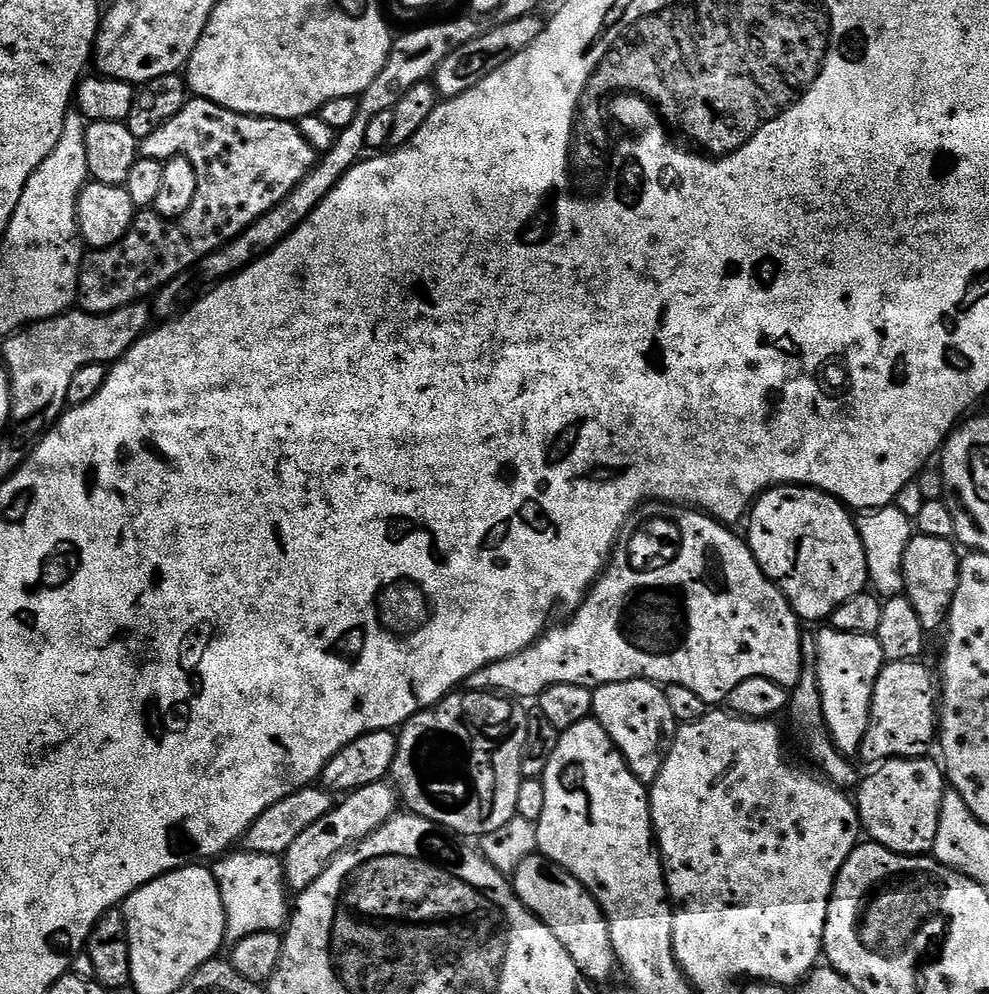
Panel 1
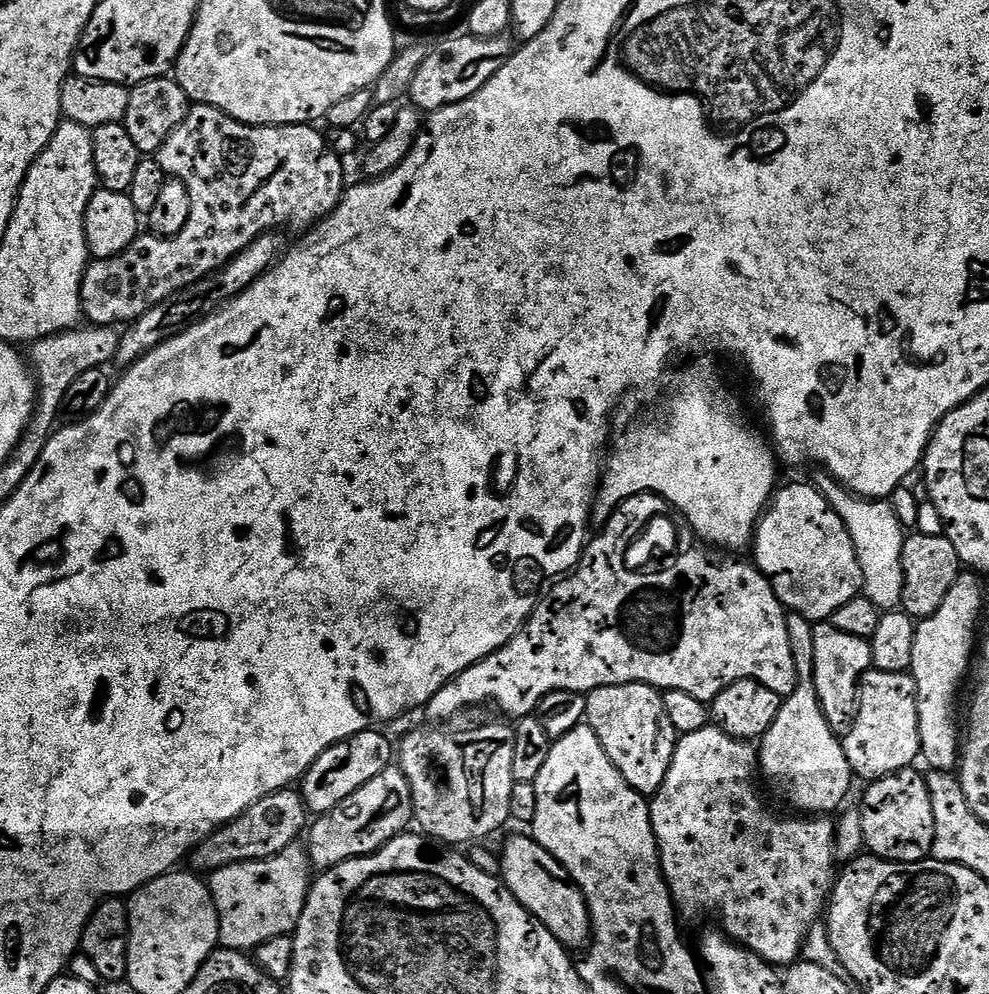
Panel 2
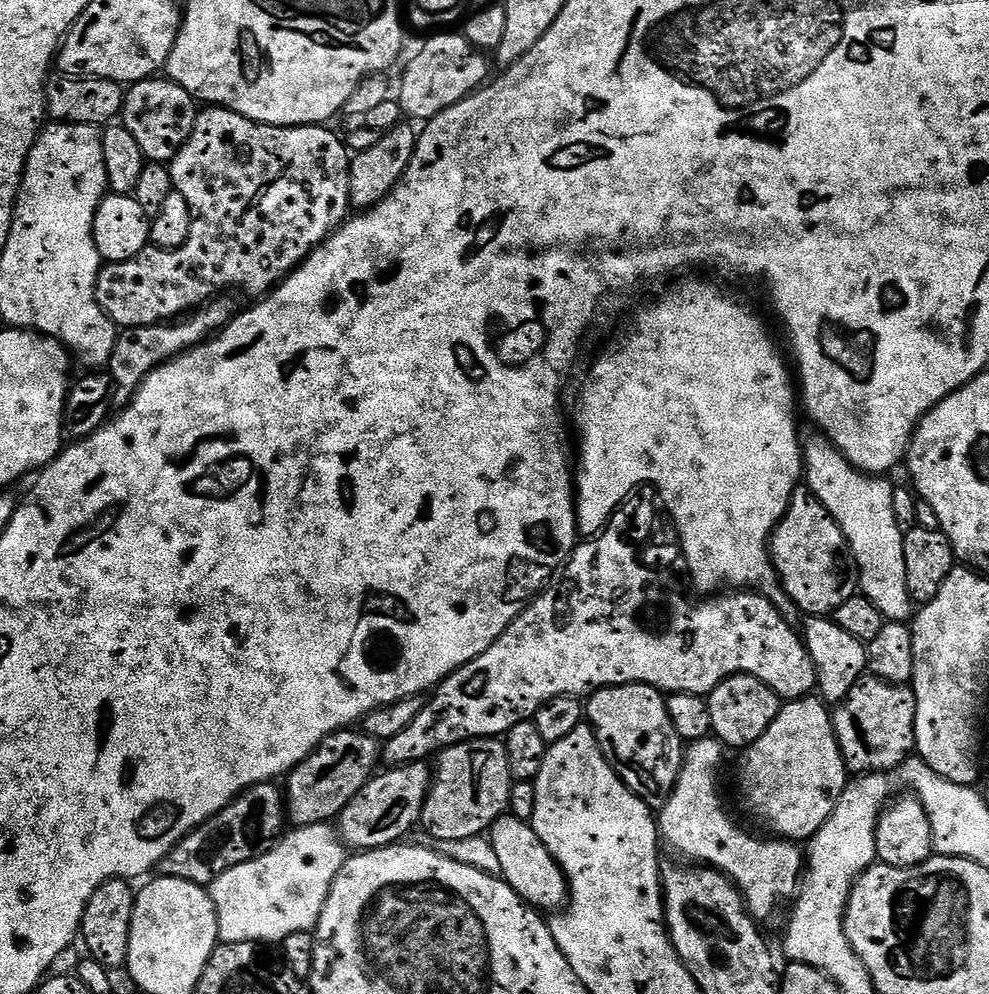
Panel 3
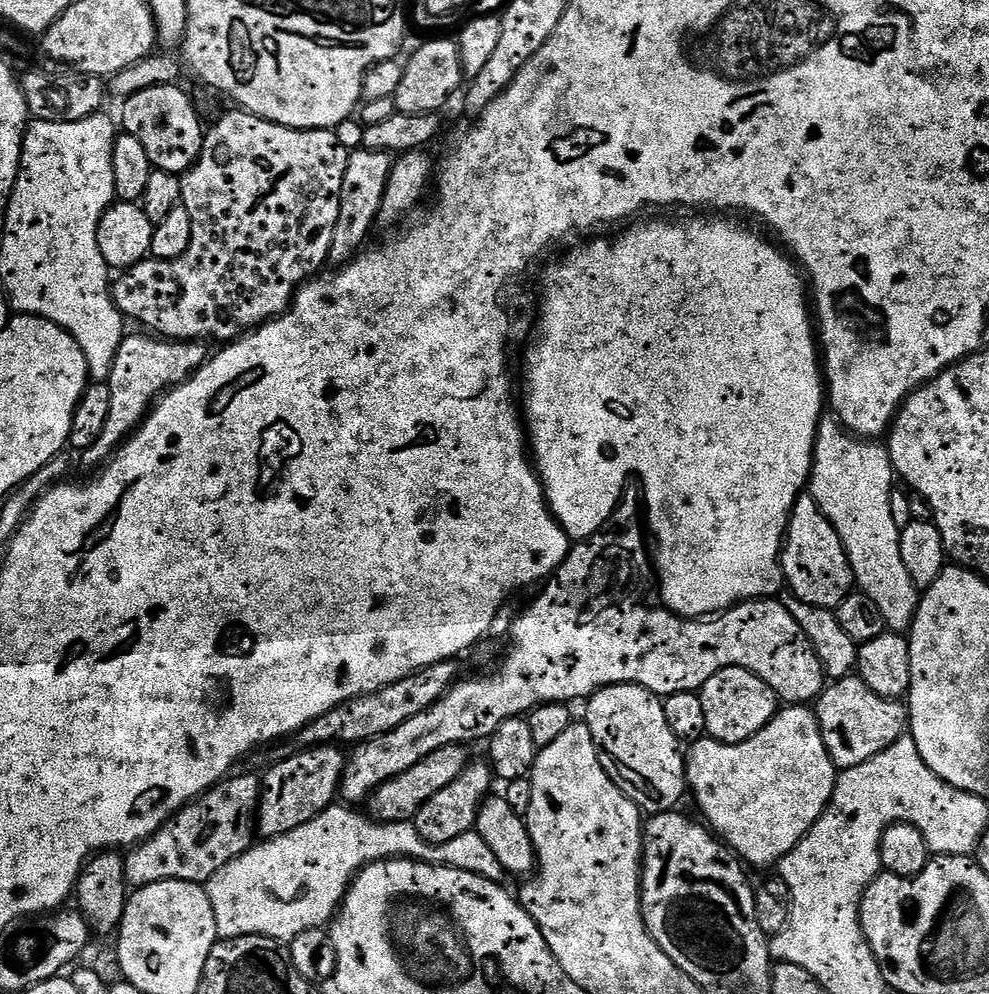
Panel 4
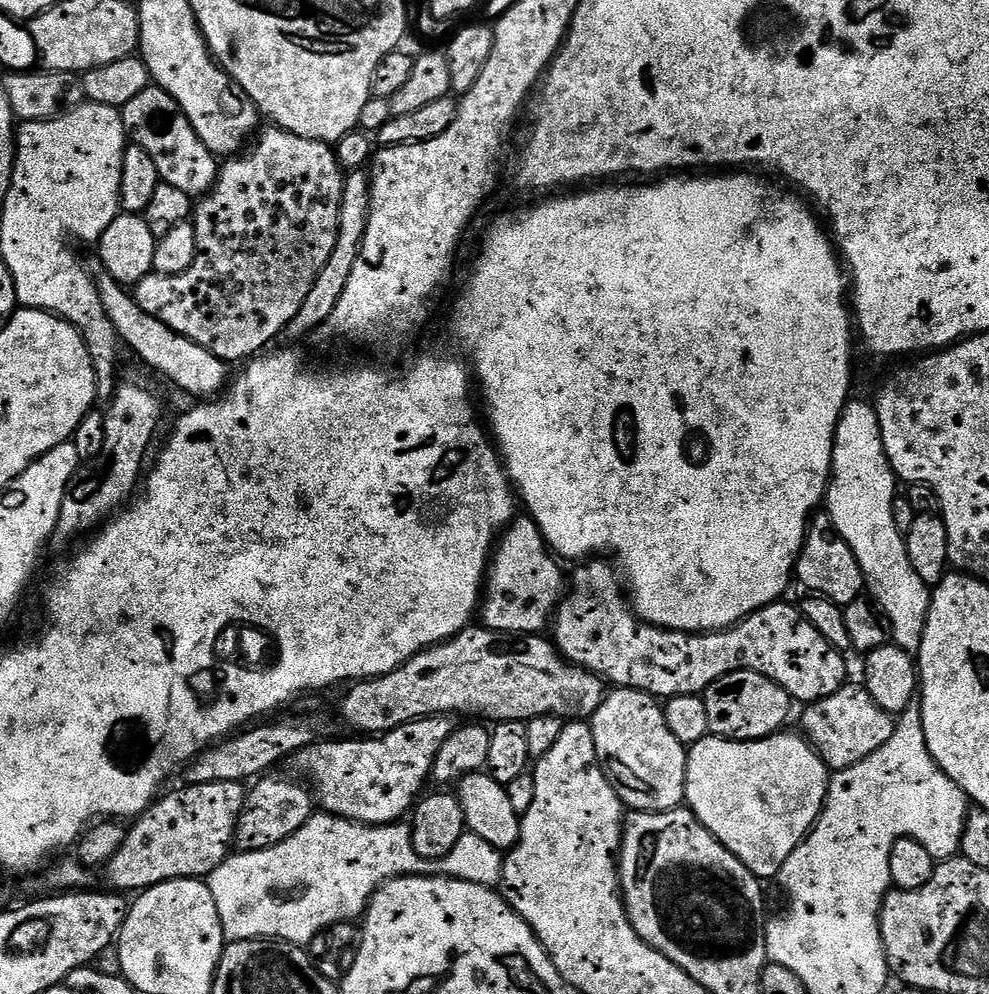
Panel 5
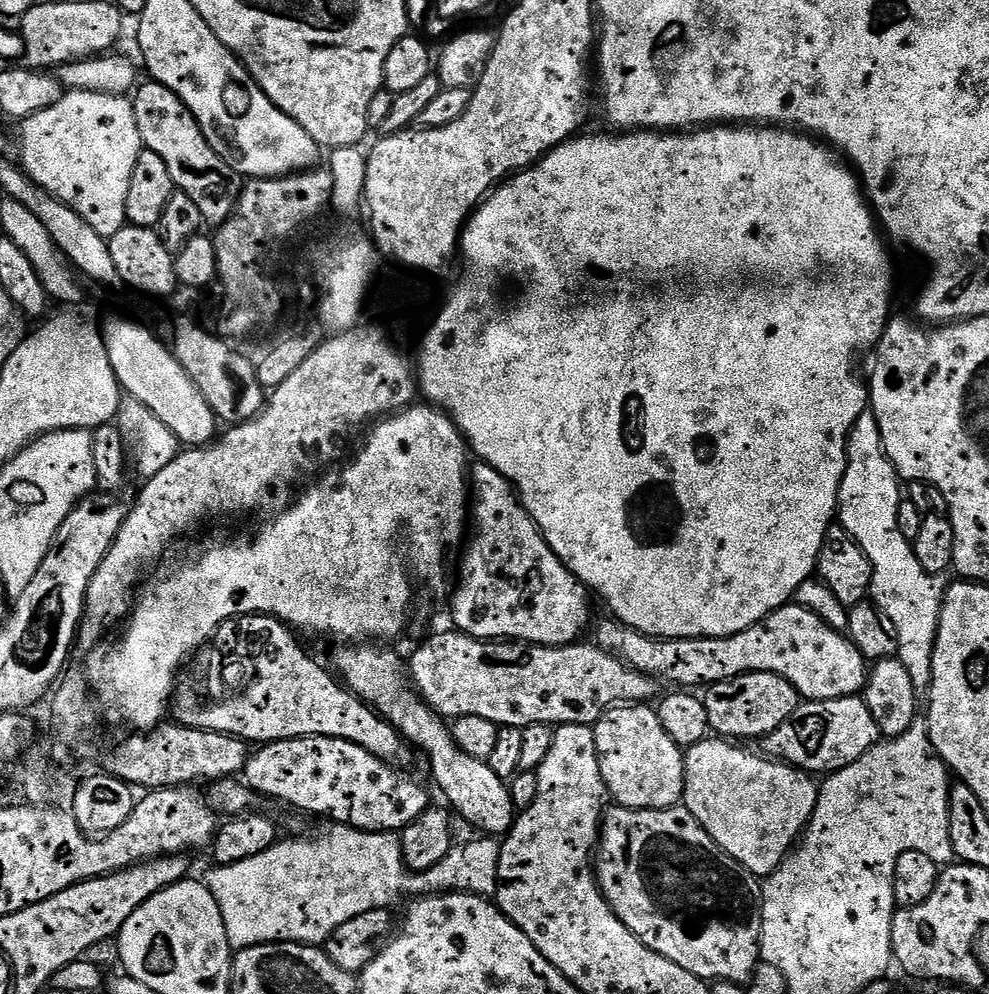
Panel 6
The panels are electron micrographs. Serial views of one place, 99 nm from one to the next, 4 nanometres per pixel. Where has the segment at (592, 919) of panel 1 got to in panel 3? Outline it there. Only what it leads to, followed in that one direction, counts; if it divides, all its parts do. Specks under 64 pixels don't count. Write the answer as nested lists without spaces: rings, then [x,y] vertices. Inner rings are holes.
[[[511,814],[500,816],[492,823],[490,839],[502,865],[503,883],[509,884],[512,891],[520,895],[521,900],[537,910],[560,910],[567,905],[568,880],[564,871],[552,857],[550,850],[546,850],[542,838],[538,838],[529,821],[520,820]]]

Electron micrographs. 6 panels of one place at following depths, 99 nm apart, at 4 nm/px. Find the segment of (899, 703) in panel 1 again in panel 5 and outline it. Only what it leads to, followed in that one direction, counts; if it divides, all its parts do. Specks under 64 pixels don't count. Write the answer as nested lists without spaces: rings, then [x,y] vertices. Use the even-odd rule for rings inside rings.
[[[845,683],[843,688],[830,694],[830,698],[822,698],[807,705],[803,709],[804,717],[800,720],[804,727],[804,739],[820,755],[829,770],[849,768],[862,762],[862,758],[874,754],[878,746],[886,745],[896,729],[893,713],[879,708],[874,698],[870,698],[867,688],[852,683]]]

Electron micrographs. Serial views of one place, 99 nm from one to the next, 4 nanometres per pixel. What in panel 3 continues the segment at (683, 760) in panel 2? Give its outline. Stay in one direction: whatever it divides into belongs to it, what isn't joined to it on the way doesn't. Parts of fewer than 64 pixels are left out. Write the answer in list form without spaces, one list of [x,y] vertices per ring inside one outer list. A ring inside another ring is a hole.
[[[715,738],[694,740],[687,745],[684,754],[684,765],[678,774],[678,782],[674,786],[672,796],[664,808],[658,812],[658,827],[663,843],[668,844],[676,852],[685,856],[685,861],[696,866],[711,866],[719,872],[725,872],[732,877],[740,895],[744,897],[744,907],[747,908],[753,920],[763,922],[768,920],[784,903],[791,901],[797,895],[806,871],[806,856],[799,843],[783,838],[768,838],[751,836],[744,828],[739,828],[732,821],[724,800],[720,797],[720,767],[724,764],[725,745]]]

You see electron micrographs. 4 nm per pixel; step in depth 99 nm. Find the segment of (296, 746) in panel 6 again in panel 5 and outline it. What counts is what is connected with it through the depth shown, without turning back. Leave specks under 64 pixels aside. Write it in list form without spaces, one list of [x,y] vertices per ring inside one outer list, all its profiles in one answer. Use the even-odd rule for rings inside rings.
[[[421,716],[420,719],[398,726],[383,736],[332,740],[329,744],[317,742],[297,752],[294,763],[301,772],[299,775],[310,785],[315,803],[319,807],[321,804],[325,813],[341,816],[344,820],[355,820],[358,824],[394,824],[403,821],[421,799],[425,791],[424,783],[432,776],[438,750],[442,750],[442,742],[450,738],[453,727],[453,721],[447,716]]]

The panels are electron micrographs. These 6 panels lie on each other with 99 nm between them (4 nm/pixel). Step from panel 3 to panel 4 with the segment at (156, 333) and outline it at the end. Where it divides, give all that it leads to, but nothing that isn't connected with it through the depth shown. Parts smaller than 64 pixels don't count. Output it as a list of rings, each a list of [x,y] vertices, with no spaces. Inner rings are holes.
[[[136,333],[125,335],[122,346],[106,381],[110,390],[110,414],[102,434],[94,446],[83,449],[82,456],[88,464],[103,465],[112,459],[117,448],[136,433],[144,419],[152,411],[152,405],[170,388],[185,384],[198,369],[210,359],[209,345],[199,340],[169,340],[156,334]]]

